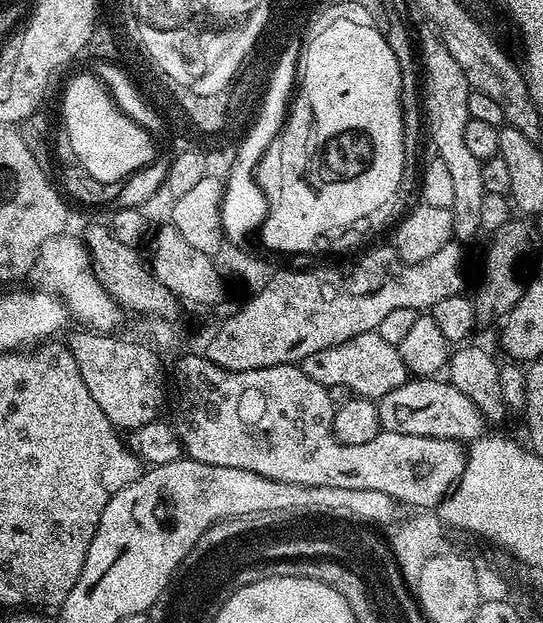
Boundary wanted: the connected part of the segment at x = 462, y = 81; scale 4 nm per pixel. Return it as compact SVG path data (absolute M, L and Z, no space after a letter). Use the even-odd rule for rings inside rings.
M422 24L418 35L418 57L422 70L422 117L424 127L436 147L435 154L446 164L453 180L454 201L452 212L452 234L462 243L468 243L481 232L482 217L482 173L481 160L470 152L466 144L466 125L469 117L469 93L471 87L466 81L462 67L454 60L440 35L429 24Z

